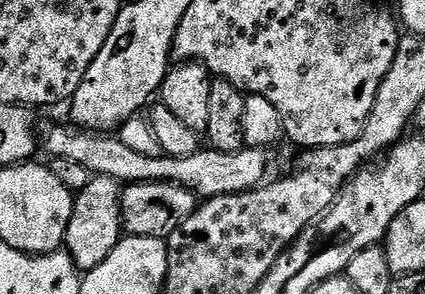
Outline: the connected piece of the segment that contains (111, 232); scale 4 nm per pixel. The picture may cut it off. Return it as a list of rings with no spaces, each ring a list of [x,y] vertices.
[[[93,176],[89,184],[73,197],[71,222],[67,222],[64,251],[75,262],[77,271],[84,274],[103,266],[107,254],[123,239],[121,226],[121,192],[122,185],[106,176]]]

